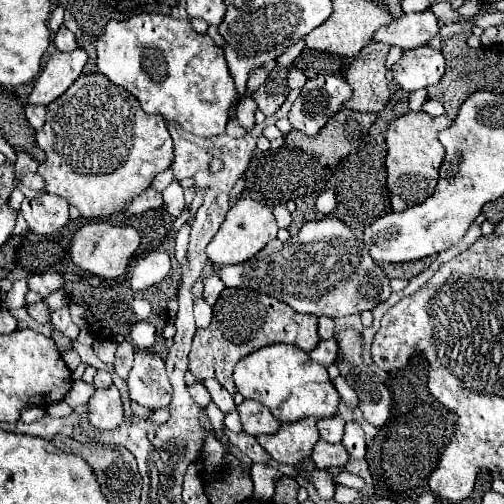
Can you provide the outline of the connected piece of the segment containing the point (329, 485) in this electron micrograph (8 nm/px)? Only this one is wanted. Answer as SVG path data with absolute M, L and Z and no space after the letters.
M313 469L311 471L313 477L311 477L311 483L315 485L318 496L323 500L330 500L335 493L335 483L333 479L329 479L329 475L325 471L319 471L319 469Z

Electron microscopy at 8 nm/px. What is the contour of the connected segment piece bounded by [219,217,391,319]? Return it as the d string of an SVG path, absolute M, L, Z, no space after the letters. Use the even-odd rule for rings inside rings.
M335 217L305 223L289 241L273 239L257 257L241 265L223 265L219 279L225 287L249 287L291 305L299 313L327 315L331 319L355 315L377 307L391 295L389 277L371 259L365 243Z

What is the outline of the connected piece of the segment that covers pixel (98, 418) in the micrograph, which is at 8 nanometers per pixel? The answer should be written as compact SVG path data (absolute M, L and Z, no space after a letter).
M97 389L89 401L89 423L97 429L115 429L123 423L123 403L119 389Z

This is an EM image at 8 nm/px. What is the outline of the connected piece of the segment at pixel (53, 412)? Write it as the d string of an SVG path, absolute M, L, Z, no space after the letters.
M64 401L52 404L48 407L46 414L53 418L67 417L73 412L73 409Z

